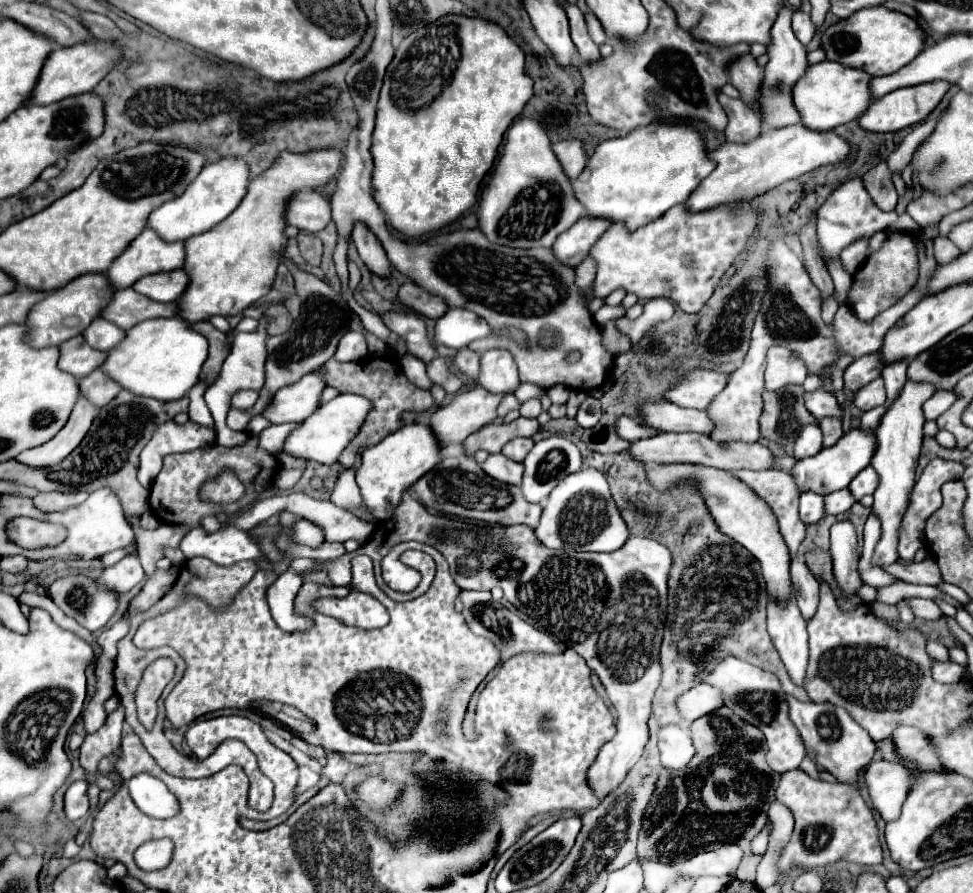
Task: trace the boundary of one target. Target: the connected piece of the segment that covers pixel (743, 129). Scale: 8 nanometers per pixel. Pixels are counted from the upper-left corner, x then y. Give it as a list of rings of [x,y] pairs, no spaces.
[[[718,90],[718,102],[722,104],[728,116],[728,126],[724,130],[728,142],[742,144],[742,142],[754,140],[760,134],[762,120],[758,118],[758,114],[754,114],[754,110],[746,102],[734,100],[726,96],[722,90]]]

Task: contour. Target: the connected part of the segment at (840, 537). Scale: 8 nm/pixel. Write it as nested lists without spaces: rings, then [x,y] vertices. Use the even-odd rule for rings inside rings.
[[[848,520],[836,522],[830,528],[830,554],[834,558],[834,578],[846,594],[854,594],[862,586],[858,576],[858,542],[856,530]]]

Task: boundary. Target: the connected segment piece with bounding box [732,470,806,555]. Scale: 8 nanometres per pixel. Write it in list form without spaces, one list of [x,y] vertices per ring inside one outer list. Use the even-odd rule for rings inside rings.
[[[736,470],[732,472],[738,480],[742,480],[750,490],[754,490],[754,494],[758,494],[774,512],[776,520],[778,520],[778,528],[786,540],[790,554],[796,554],[804,536],[806,536],[806,524],[800,520],[798,514],[798,496],[800,490],[794,482],[794,478],[788,472],[782,470],[772,470],[772,472],[752,472],[752,470]]]

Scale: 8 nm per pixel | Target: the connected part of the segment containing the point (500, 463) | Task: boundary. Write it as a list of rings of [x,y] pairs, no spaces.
[[[490,454],[482,464],[482,470],[486,470],[486,474],[490,474],[492,478],[498,478],[500,482],[510,482],[520,486],[524,466],[520,462],[506,458],[504,454]]]

